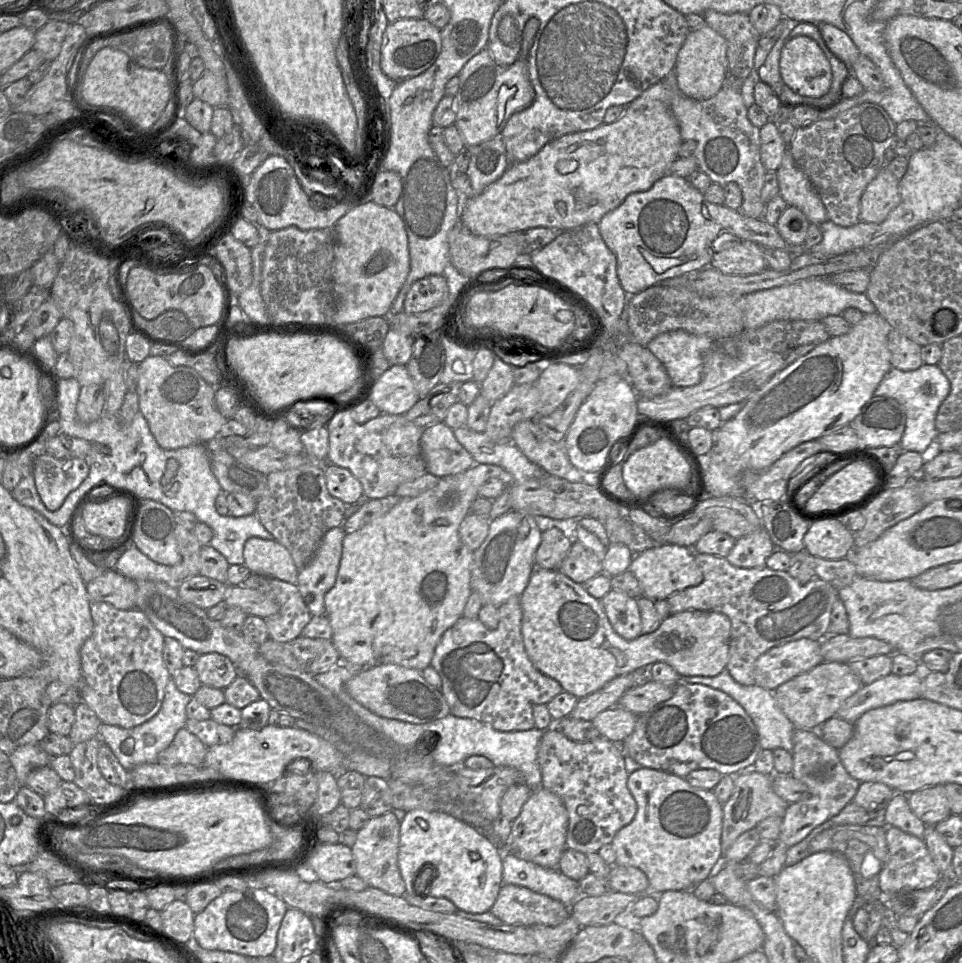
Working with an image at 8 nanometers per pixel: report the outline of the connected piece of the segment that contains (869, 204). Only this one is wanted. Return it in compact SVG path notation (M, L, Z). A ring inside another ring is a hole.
M887 164L867 185L861 196L860 222L881 223L899 203L899 180Z

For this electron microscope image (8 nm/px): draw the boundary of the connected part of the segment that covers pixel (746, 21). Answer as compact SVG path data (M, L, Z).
M708 10L702 16L707 25L726 40L728 75L738 80L747 78L755 71L754 56L760 37L749 14L724 14Z

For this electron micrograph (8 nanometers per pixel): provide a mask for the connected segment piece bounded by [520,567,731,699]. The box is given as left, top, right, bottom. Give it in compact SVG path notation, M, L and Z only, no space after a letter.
M535 567L529 583L520 596L521 632L525 651L534 667L557 680L564 691L583 698L605 686L612 679L656 662L672 666L680 677L714 677L726 669L729 661L731 622L727 615L714 611L688 610L671 614L662 620L657 630L641 634L633 640L619 636L612 628L600 600L592 597L581 584L572 581L559 570Z

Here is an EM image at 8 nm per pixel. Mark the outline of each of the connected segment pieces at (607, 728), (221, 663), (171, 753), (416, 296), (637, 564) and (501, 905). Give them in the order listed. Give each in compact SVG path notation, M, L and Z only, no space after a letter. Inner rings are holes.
M616 705L599 713L591 721L602 737L622 742L635 727L638 716Z
M207 653L199 656L194 668L202 685L224 690L239 675L232 661L219 653Z
M184 727L176 733L172 743L159 753L157 763L166 766L178 764L201 766L207 749L197 736Z
M429 275L419 279L411 285L403 303L403 311L409 314L415 314L430 310L438 306L447 297L447 292L448 283L443 275Z
M646 543L635 554L629 570L638 579L642 596L651 600L668 599L672 594L703 581L703 573L698 566L693 548L675 544Z
M502 884L496 901L490 911L502 923L523 926L536 924L557 926L570 916L570 907L565 906L562 902L513 884Z

